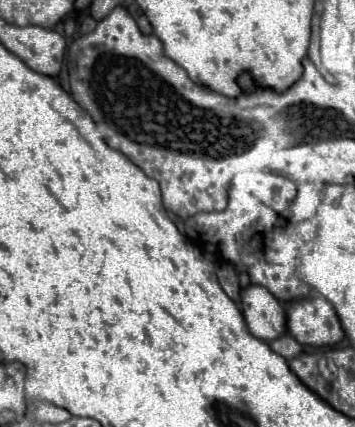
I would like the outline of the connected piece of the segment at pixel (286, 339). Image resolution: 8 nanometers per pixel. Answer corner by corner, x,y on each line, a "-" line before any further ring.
283,335
283,337
279,337
279,339
275,339
275,341
271,341
269,343
269,347
275,351
275,353
279,353
283,359
295,359
297,355
301,355
301,345
291,337
291,335

